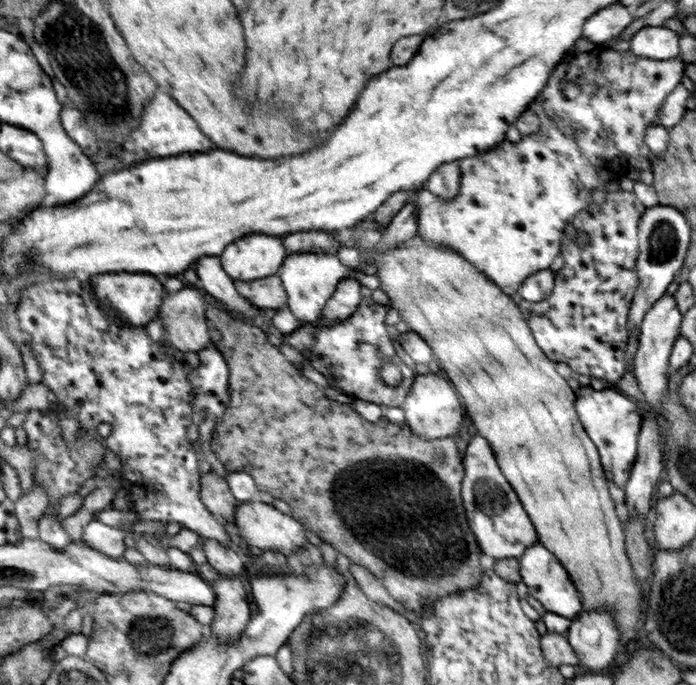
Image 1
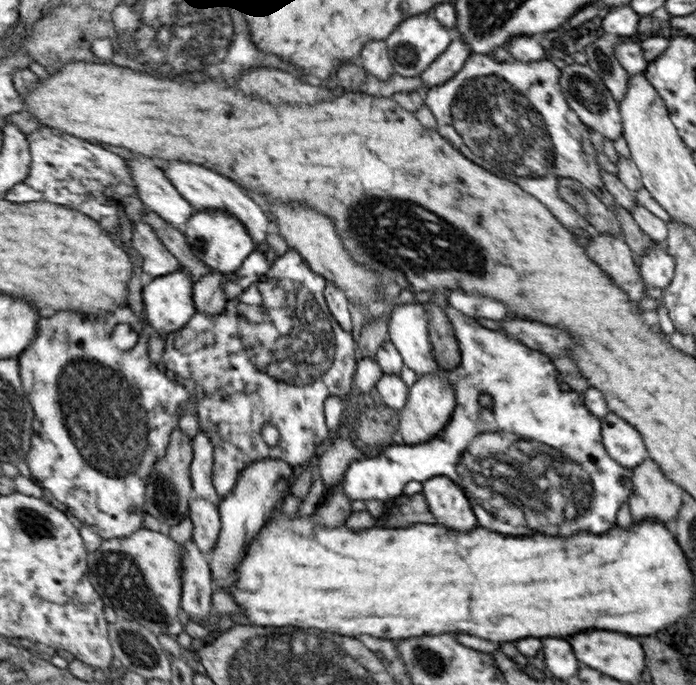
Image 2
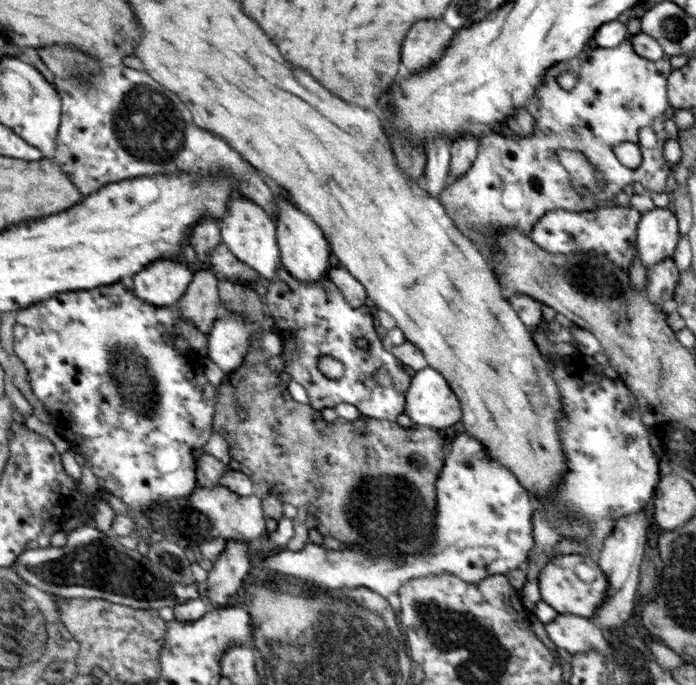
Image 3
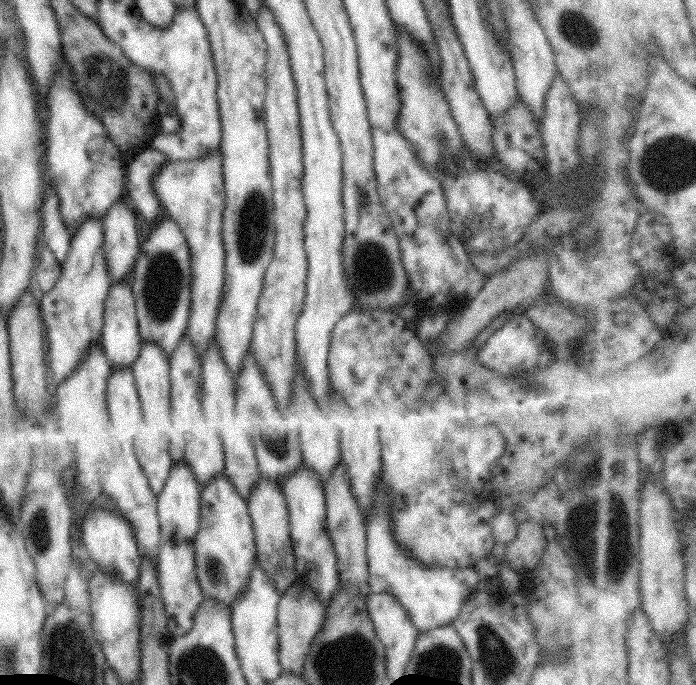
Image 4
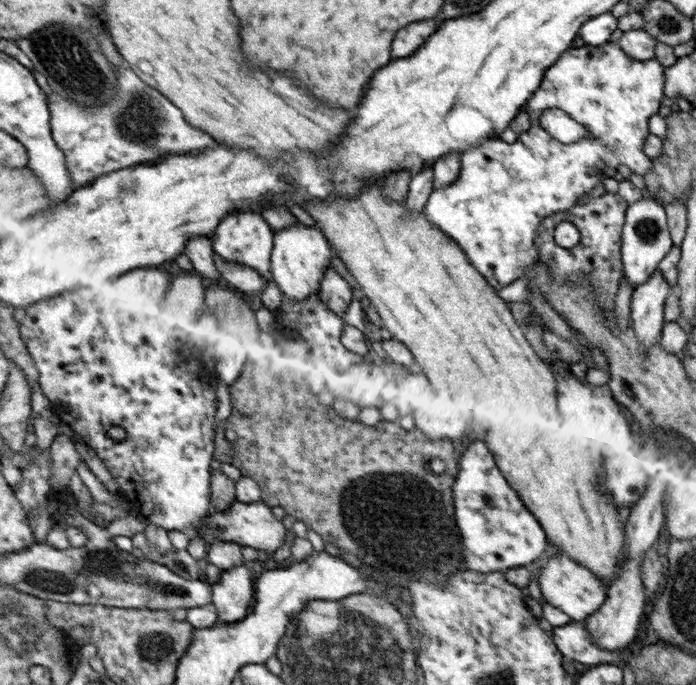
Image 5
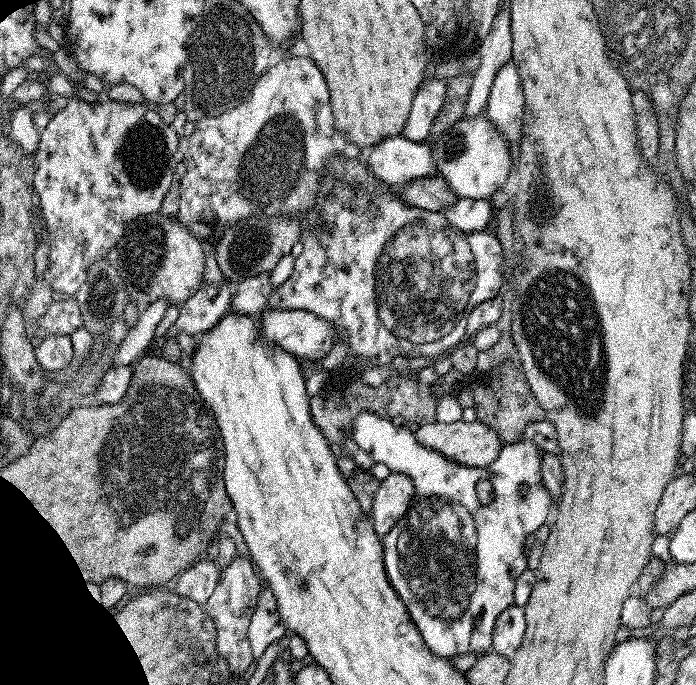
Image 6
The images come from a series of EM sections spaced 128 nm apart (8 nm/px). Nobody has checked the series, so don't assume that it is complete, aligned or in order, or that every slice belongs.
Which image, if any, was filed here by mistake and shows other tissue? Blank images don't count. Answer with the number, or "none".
4

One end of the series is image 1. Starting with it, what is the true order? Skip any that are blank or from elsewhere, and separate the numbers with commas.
1, 5, 3, 2, 6

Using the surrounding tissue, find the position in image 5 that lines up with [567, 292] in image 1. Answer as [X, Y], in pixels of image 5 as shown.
[555, 289]

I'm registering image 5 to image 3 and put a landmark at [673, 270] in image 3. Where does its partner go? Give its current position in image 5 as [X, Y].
[663, 266]

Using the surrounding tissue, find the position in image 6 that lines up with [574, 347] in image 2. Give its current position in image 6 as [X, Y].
[567, 530]

